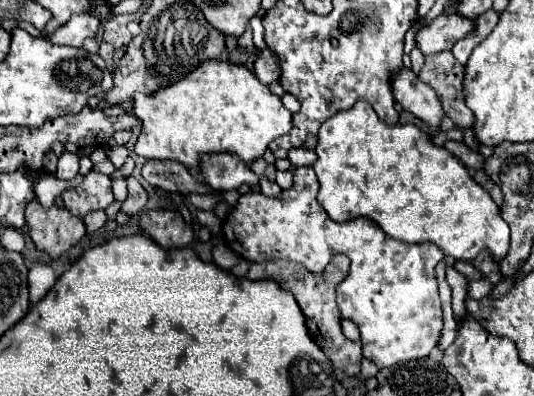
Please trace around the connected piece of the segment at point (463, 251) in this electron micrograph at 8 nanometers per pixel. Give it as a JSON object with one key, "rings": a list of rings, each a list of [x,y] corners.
{"rings":[[[359,98],[349,110],[341,110],[331,116],[319,128],[319,140],[315,146],[317,162],[313,170],[319,178],[319,204],[327,214],[341,222],[355,216],[365,216],[377,222],[387,236],[401,242],[435,242],[447,256],[455,260],[473,262],[481,250],[489,250],[495,260],[503,260],[509,250],[509,226],[501,218],[499,206],[491,200],[489,192],[481,188],[467,172],[465,164],[457,160],[443,146],[435,146],[427,132],[415,124],[385,124],[375,114],[373,106]]]}

